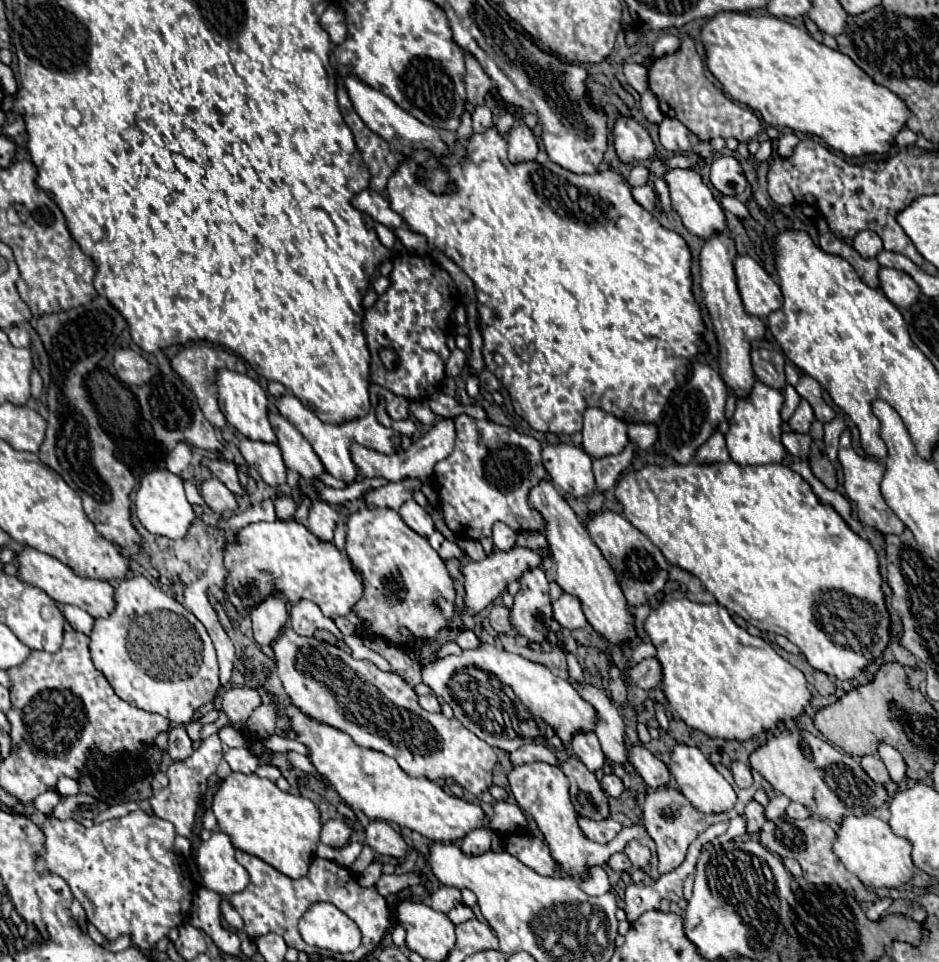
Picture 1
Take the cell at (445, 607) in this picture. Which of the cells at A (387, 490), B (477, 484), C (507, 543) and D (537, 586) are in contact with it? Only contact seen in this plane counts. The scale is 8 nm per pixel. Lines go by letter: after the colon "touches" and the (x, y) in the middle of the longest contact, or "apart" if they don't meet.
A: touches (381, 506)
B: apart
C: apart
D: apart

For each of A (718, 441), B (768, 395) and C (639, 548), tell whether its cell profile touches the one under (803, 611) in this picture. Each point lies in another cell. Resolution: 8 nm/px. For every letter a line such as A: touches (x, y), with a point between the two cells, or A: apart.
A: touches (710, 462)
B: touches (754, 464)
C: touches (646, 536)

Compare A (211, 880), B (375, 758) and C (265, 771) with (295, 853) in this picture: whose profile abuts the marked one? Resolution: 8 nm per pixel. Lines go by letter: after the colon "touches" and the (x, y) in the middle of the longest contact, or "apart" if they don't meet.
A: touches (230, 838)
B: apart
C: touches (264, 778)

